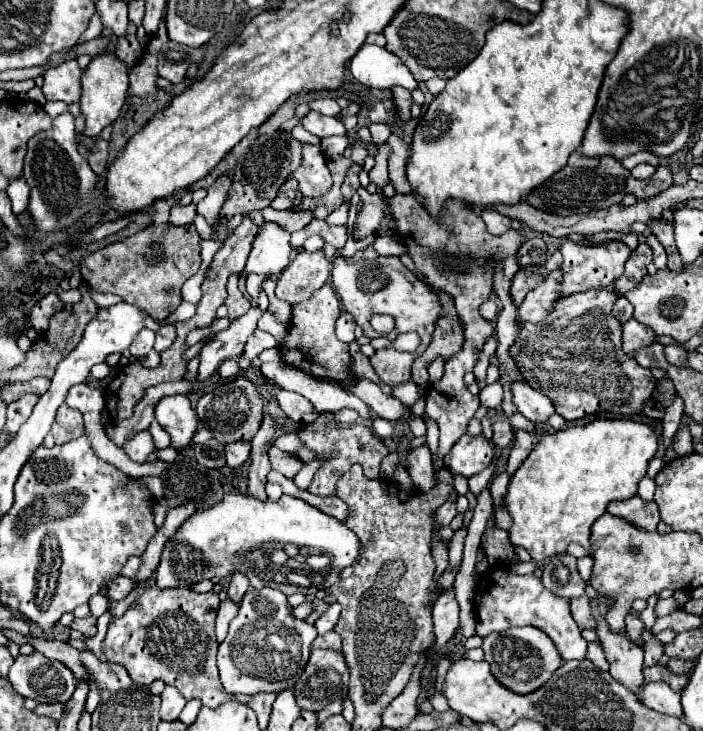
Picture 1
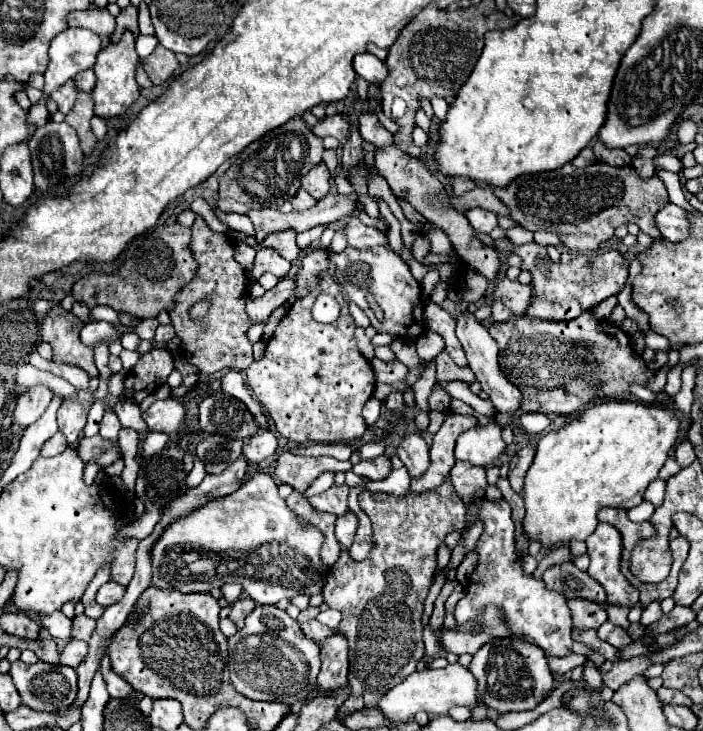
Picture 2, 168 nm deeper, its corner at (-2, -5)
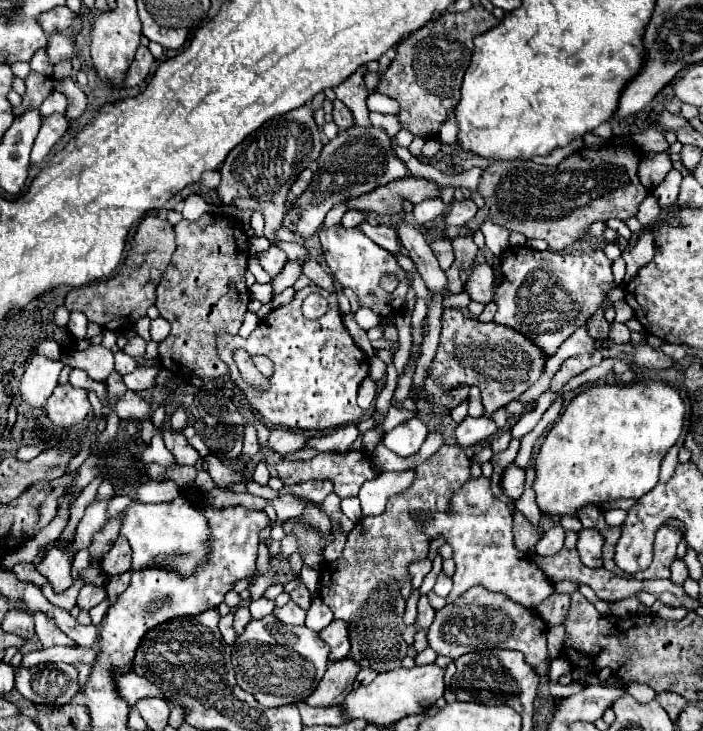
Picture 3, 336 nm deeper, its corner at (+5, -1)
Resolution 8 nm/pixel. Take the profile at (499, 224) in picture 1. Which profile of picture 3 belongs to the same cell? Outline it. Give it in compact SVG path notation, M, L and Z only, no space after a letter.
M459 200L451 204L451 210L447 212L447 224L457 224L457 226L465 226L467 222L471 222L477 214L477 204L473 200Z

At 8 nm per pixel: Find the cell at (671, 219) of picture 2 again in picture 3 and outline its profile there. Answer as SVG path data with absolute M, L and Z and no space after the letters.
M649 194L649 196L641 202L641 206L639 206L637 220L641 222L643 228L647 228L647 226L655 224L655 222L659 220L659 216L661 216L661 206L659 206L657 198L653 198L653 194Z

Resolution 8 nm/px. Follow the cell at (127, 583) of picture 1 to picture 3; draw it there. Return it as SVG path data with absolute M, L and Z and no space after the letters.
M85 584L77 596L77 604L83 610L91 610L93 606L97 606L99 602L103 602L107 598L107 590L105 586L97 586L97 584Z

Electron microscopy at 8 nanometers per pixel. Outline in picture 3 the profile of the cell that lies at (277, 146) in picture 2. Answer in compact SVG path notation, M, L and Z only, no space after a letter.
M301 106L287 114L275 116L259 130L249 134L223 162L217 198L227 208L263 210L265 230L277 230L285 214L285 200L297 174L319 158L323 150L321 132L313 120L313 110Z

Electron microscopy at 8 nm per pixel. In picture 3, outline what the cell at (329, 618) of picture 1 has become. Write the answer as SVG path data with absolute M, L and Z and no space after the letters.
M315 598L311 608L307 610L307 622L305 622L305 626L315 630L315 632L319 632L325 626L329 626L331 622L333 622L333 612L329 610L327 604L321 602L321 598Z

